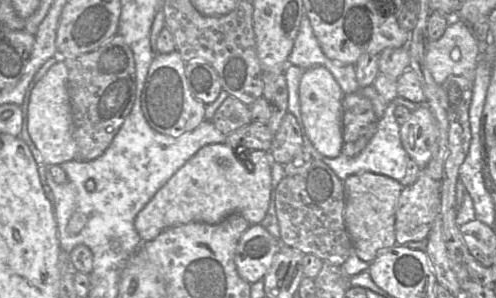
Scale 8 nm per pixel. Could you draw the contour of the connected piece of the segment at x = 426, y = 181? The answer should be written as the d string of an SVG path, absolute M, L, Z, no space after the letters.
M421 168L417 180L403 187L395 211L397 244L427 239L440 210L440 182Z

